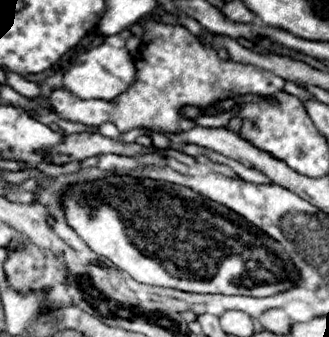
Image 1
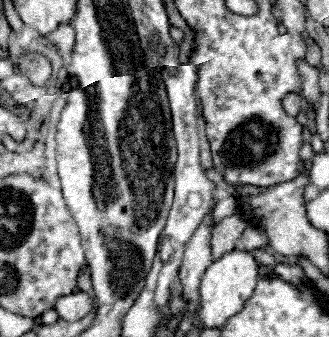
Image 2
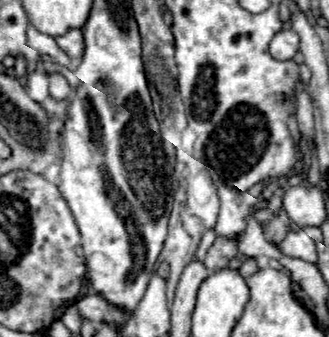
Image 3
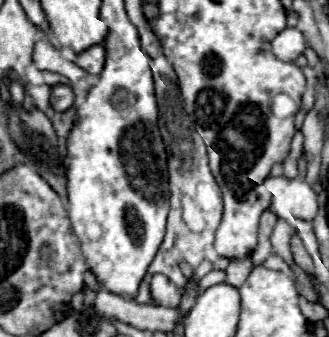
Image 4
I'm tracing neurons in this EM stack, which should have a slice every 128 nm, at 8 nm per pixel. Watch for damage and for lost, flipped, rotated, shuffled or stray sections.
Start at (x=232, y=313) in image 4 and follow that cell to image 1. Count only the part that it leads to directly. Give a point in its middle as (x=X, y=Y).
(x=105, y=71)

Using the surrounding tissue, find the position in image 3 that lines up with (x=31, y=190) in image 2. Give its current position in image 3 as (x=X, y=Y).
(x=29, y=196)

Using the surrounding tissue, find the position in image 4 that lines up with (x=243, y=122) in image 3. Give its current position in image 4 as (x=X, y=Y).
(x=244, y=120)

